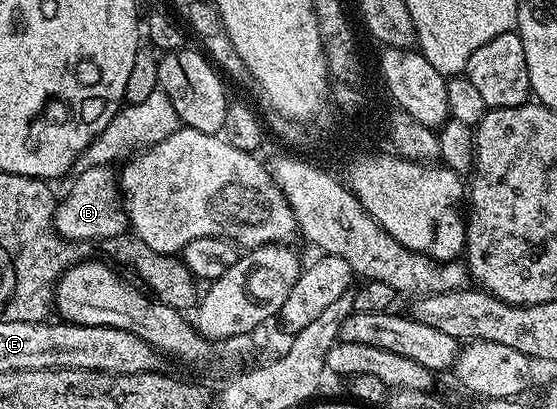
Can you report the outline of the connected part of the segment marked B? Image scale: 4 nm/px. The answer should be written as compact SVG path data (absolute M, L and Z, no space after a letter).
M104 164L103 166L91 166L90 168L80 169L76 174L77 177L73 180L73 185L69 188L69 193L66 194L65 197L60 197L57 200L57 208L53 211L53 228L55 229L58 236L61 237L62 240L83 240L86 242L92 242L92 240L106 240L106 242L112 242L117 239L119 236L126 235L127 232L127 212L124 207L121 208L117 205L117 184L119 188L119 180L113 177L114 169L110 167L110 165Z

